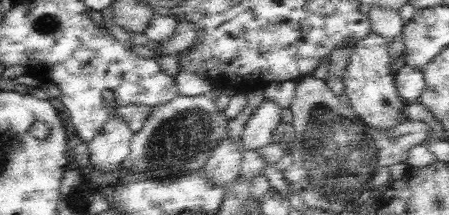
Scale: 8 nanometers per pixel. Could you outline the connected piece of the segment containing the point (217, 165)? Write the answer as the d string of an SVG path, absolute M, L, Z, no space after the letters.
M227 135L212 150L211 158L203 166L204 176L209 183L227 186L233 179L240 176L241 158L239 141Z

